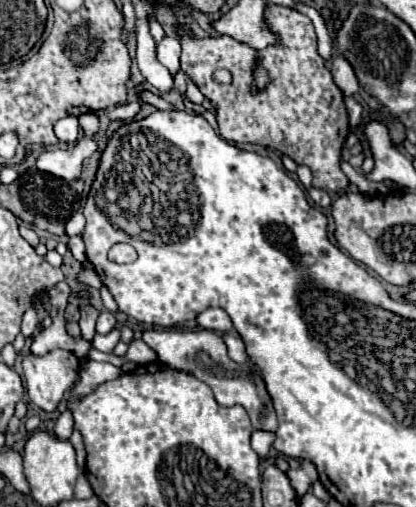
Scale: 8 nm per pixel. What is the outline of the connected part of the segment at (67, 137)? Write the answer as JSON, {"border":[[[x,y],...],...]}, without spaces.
{"border":[[[63,118],[55,126],[55,134],[57,134],[59,142],[63,142],[63,144],[73,144],[77,140],[77,132],[79,132],[77,118]]]}

